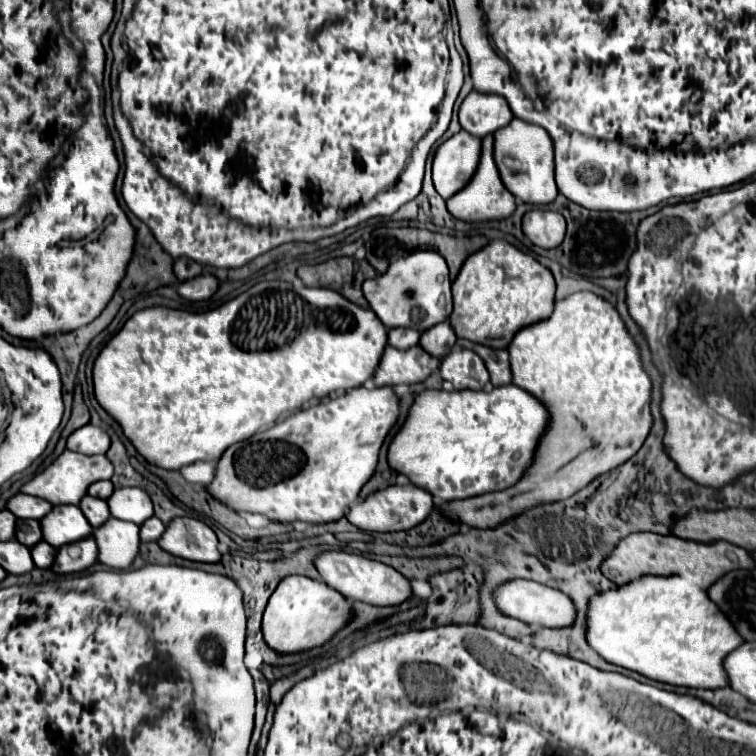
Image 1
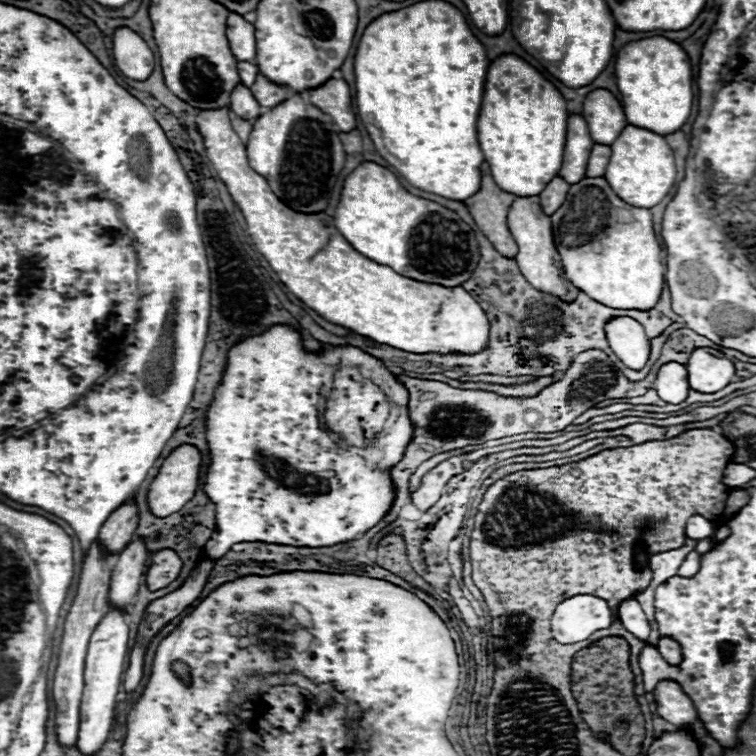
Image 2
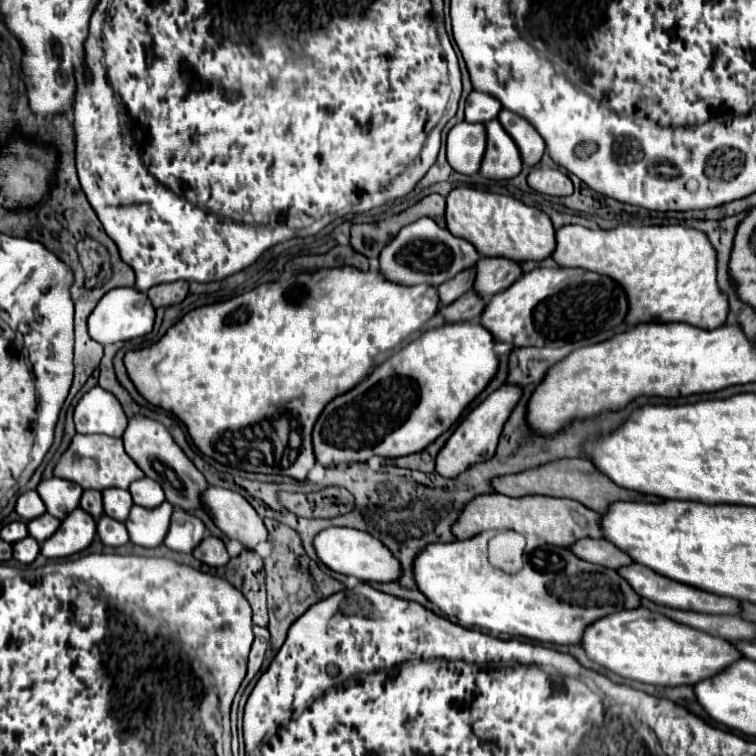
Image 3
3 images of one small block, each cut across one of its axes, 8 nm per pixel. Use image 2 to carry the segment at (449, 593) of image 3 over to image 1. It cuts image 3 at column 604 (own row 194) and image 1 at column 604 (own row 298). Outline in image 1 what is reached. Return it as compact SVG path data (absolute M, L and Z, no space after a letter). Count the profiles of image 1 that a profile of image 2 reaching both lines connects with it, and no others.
M644 576L590 600L588 644L604 660L650 680L716 690L728 686L724 658L744 638L700 586L680 576Z

